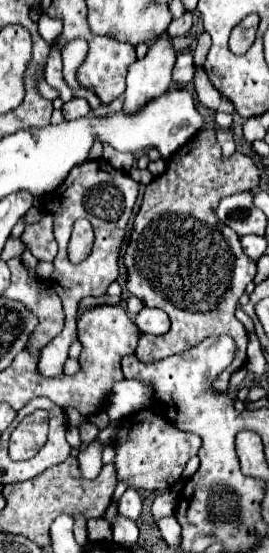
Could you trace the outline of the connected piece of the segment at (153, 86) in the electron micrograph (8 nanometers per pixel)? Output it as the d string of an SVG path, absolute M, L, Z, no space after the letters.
M161 35L155 39L143 59L137 59L127 69L127 89L123 111L135 111L147 101L159 97L171 87L171 71L175 65L173 37Z

